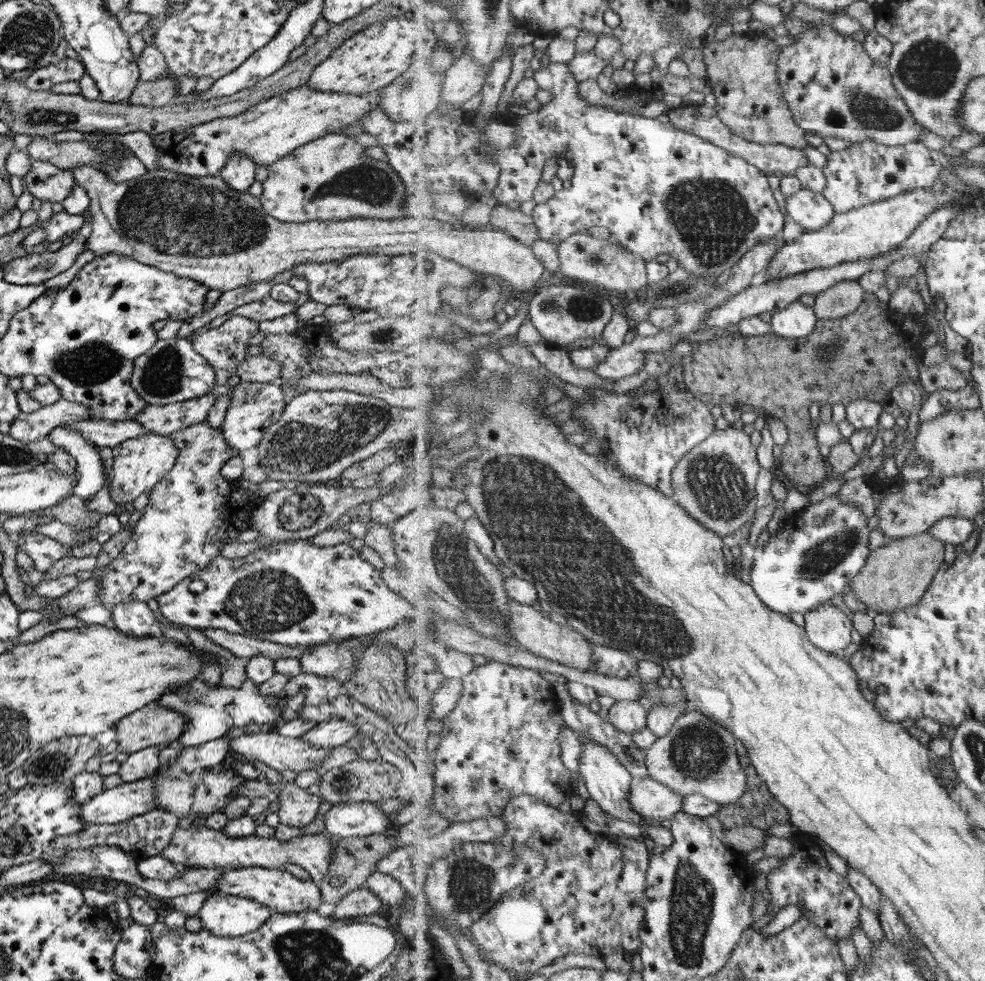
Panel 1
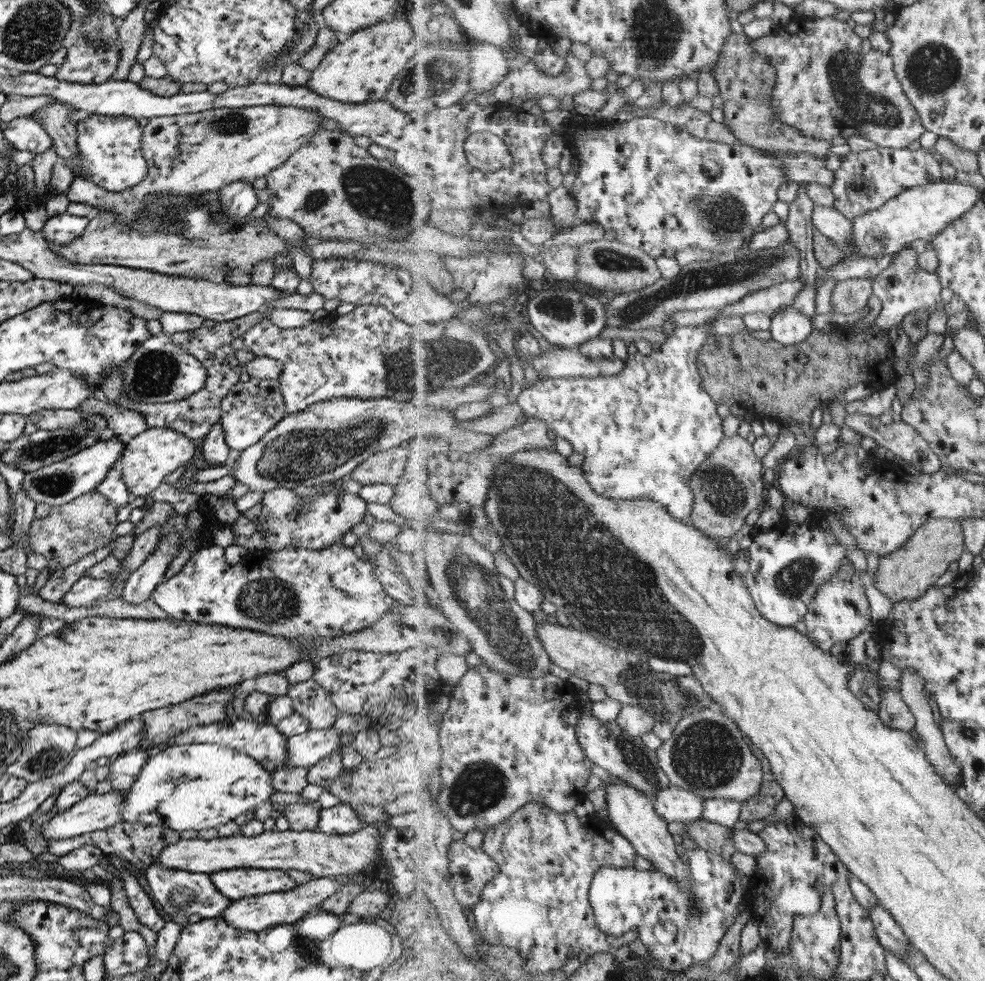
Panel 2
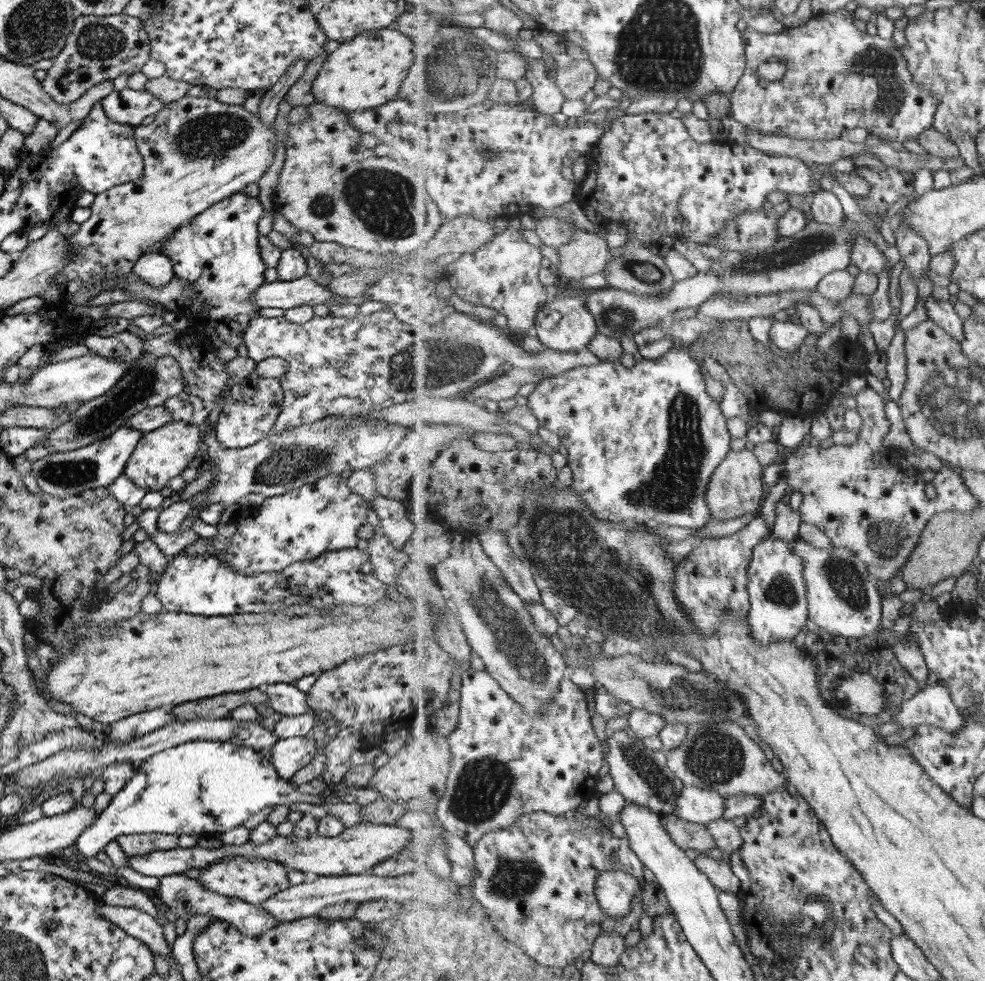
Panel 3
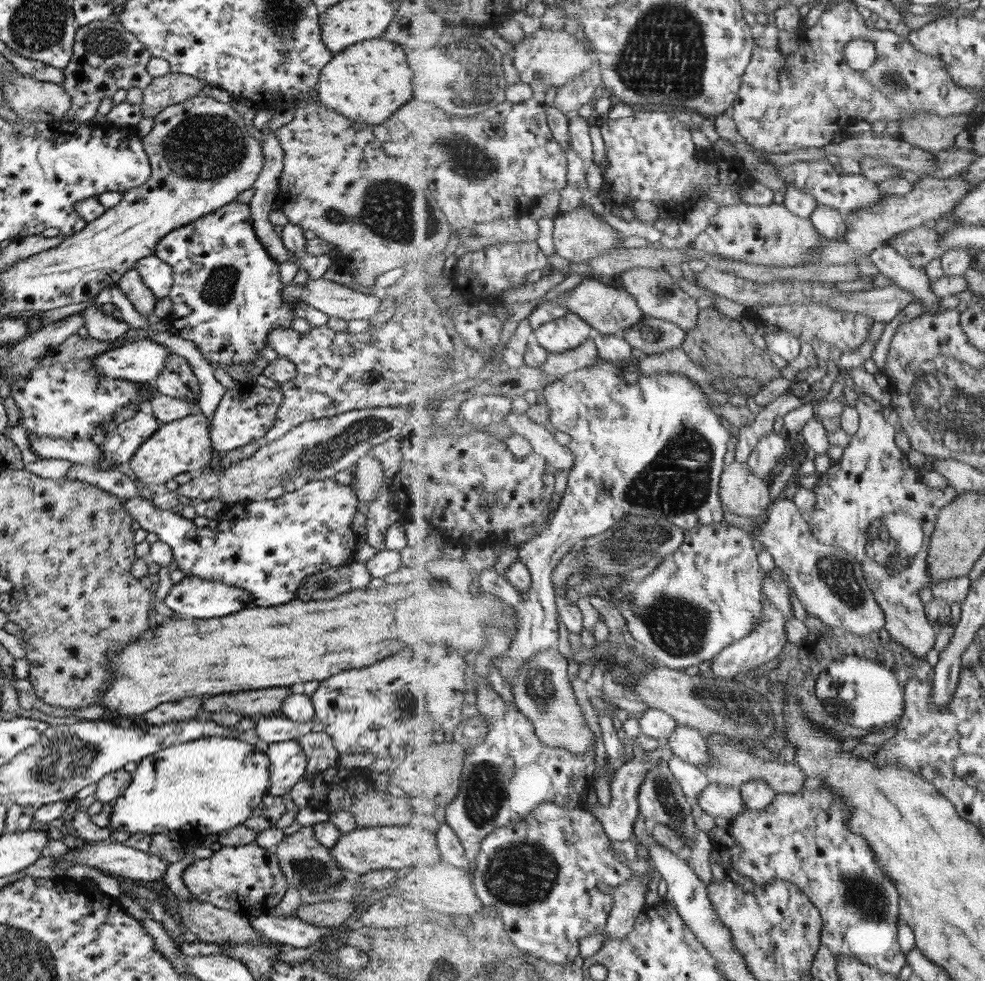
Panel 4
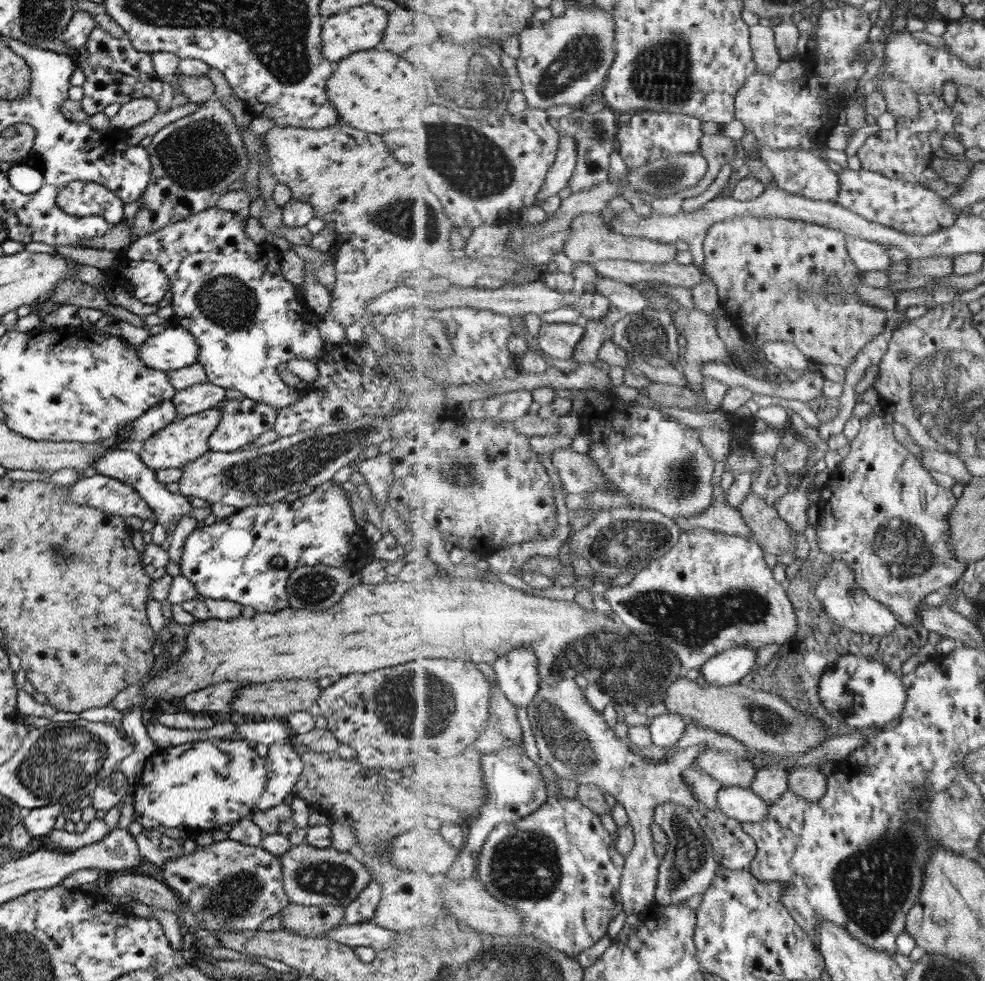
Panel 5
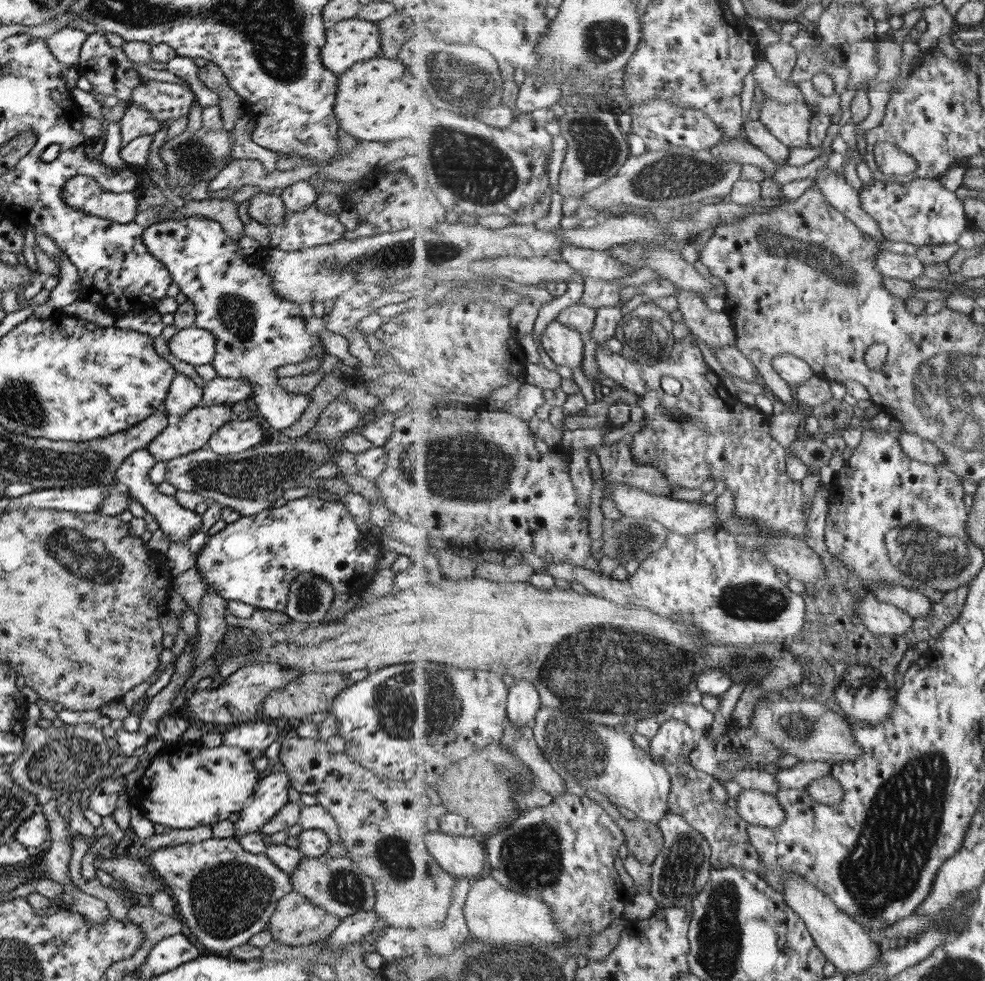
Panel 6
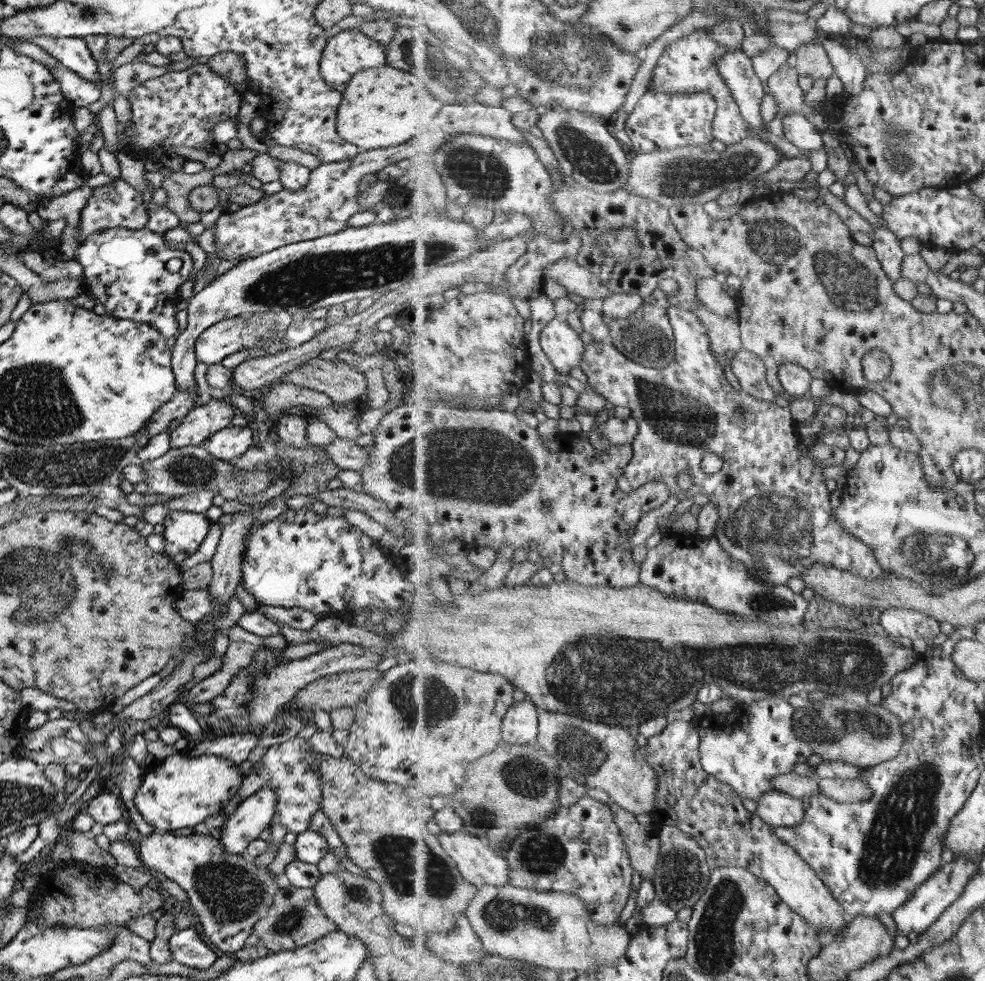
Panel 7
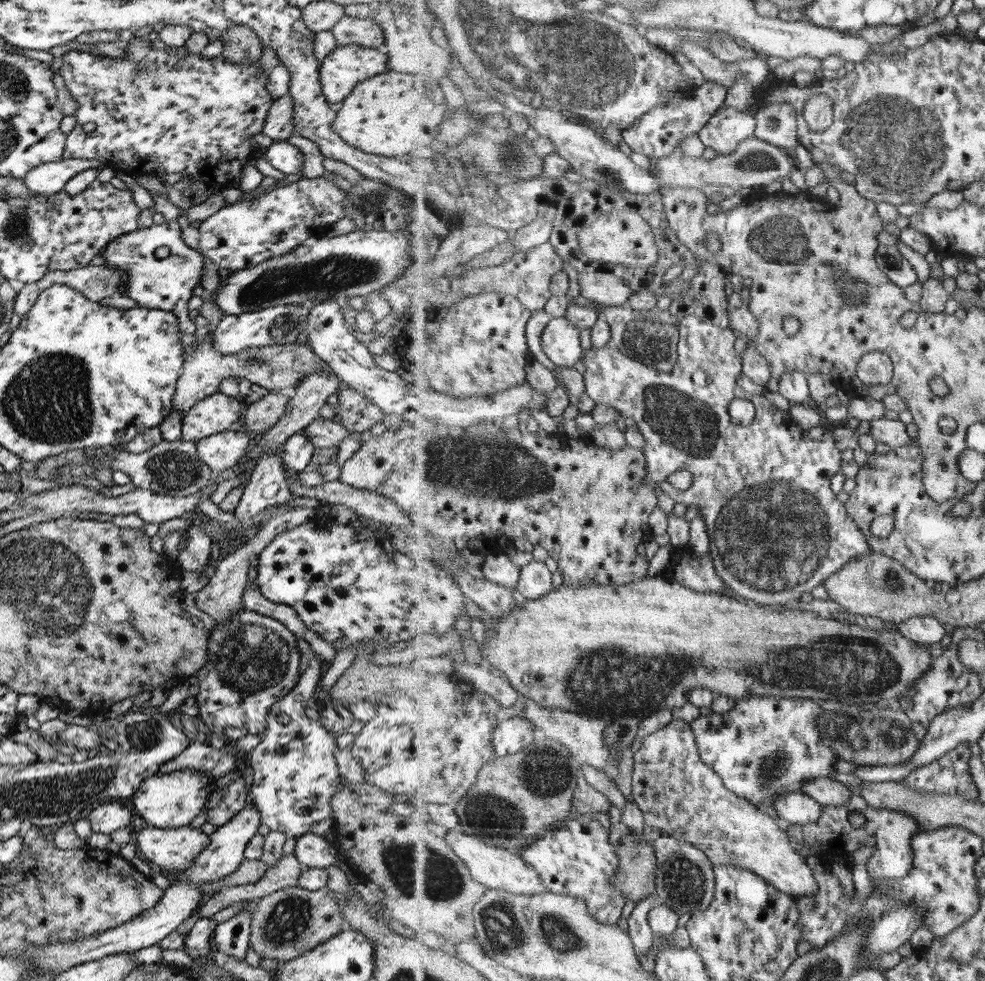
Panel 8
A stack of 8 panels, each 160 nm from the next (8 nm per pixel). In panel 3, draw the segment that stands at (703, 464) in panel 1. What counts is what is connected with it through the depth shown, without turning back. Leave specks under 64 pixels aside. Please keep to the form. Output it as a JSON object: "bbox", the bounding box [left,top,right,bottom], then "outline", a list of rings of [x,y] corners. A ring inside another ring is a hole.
{"bbox":[707,449,767,521],"outline":[[[746,449],[731,450],[709,482],[707,505],[711,509],[711,518],[725,521],[759,512],[767,494],[767,487],[763,482],[764,469],[755,452]]]}

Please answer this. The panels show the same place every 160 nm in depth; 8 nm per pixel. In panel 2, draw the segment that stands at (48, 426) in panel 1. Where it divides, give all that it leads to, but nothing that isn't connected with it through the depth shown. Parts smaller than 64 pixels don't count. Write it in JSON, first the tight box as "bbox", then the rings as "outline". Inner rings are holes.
{"bbox":[75,397,147,441],"outline":[[[93,397],[83,399],[75,408],[81,414],[99,414],[105,421],[113,435],[129,441],[131,438],[141,434],[147,428],[143,415],[125,407],[111,407],[105,402],[96,400]]]}

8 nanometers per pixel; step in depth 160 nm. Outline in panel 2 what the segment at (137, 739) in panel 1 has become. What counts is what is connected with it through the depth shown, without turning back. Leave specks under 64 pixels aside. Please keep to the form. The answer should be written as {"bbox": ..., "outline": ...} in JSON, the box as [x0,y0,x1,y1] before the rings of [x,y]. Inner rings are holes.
{"bbox":[135,692,235,748],"outline":[[[211,692],[211,694],[203,694],[203,696],[195,696],[195,698],[191,698],[191,700],[184,700],[181,704],[171,704],[170,706],[163,706],[162,708],[157,708],[154,710],[149,710],[147,712],[143,712],[136,716],[135,718],[139,719],[144,726],[144,733],[142,734],[142,738],[144,738],[145,742],[143,742],[143,746],[145,748],[149,746],[164,744],[166,740],[169,740],[173,736],[177,736],[180,732],[191,728],[192,726],[201,726],[202,724],[213,724],[214,722],[226,720],[226,710],[225,707],[227,704],[232,704],[232,698],[235,696],[233,692],[229,694],[229,692]]]}

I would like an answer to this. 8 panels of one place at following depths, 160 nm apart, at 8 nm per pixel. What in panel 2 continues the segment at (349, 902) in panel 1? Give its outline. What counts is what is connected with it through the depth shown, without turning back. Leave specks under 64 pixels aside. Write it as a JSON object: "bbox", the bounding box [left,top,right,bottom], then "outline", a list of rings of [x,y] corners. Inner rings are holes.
{"bbox":[346,890,392,918],"outline":[[[362,890],[354,896],[346,914],[354,918],[385,916],[391,906],[392,897],[385,890]]]}

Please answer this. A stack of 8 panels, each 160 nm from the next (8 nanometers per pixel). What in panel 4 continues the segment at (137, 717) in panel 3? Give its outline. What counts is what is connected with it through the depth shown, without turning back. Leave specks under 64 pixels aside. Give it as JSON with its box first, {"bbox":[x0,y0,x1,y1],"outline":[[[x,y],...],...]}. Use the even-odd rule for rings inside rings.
{"bbox":[139,698,205,726],"outline":[[[180,698],[179,700],[160,703],[149,712],[139,715],[139,722],[144,726],[161,726],[173,721],[194,719],[199,713],[201,702],[205,698]]]}

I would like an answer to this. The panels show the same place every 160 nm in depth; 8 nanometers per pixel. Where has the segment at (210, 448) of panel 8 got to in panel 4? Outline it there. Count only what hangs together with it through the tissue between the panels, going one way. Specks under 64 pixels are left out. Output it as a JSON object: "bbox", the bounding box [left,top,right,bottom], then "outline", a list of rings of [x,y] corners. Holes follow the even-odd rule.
{"bbox":[209,382,281,453],"outline":[[[252,382],[236,383],[233,388],[224,389],[209,424],[212,451],[227,453],[263,437],[273,425],[281,399],[280,389],[266,388]]]}

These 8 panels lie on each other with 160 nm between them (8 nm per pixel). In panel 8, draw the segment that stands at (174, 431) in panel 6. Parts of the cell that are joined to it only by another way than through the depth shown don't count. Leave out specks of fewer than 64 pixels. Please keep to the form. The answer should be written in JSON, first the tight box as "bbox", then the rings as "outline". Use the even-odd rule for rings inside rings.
{"bbox":[180,391,246,441],"outline":[[[218,391],[206,396],[203,400],[199,400],[199,402],[193,404],[189,410],[184,412],[183,418],[181,419],[180,440],[199,441],[207,436],[212,436],[228,430],[233,422],[241,420],[245,406],[246,404],[239,402],[230,396],[225,396]]]}

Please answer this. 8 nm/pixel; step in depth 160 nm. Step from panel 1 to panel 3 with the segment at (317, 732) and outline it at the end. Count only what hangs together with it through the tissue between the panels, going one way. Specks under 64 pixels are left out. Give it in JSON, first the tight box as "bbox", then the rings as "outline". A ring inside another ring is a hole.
{"bbox":[270,735,318,781],"outline":[[[305,735],[277,739],[271,749],[270,763],[277,776],[284,781],[318,753],[316,742]]]}

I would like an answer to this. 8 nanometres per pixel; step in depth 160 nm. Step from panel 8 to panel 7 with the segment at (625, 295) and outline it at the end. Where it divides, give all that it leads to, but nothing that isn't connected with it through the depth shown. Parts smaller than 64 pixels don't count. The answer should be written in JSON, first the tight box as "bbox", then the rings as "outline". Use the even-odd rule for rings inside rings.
{"bbox":[546,258,611,300],"outline":[[[560,258],[546,270],[546,276],[562,282],[569,292],[587,300],[605,300],[605,296],[611,294],[609,286],[603,286],[603,281],[597,274],[581,268],[575,258]]]}

